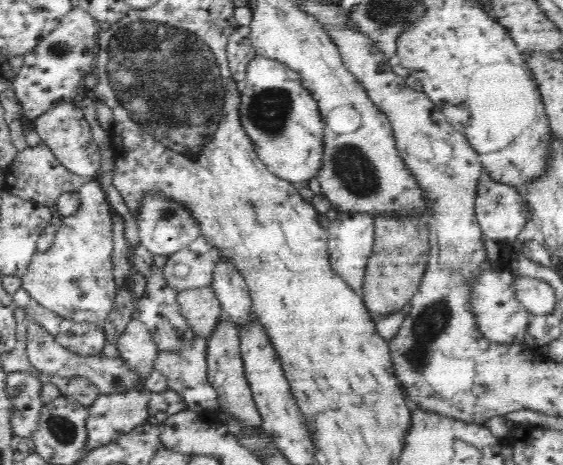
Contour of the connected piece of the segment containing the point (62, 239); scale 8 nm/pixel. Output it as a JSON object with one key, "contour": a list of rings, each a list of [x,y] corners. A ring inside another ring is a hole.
{"contour":[[[98,178],[89,179],[78,191],[81,206],[72,216],[63,217],[61,227],[56,232],[53,244],[43,253],[36,251],[22,276],[22,288],[29,292],[33,300],[55,314],[73,322],[102,322],[111,312],[118,296],[117,284],[113,276],[113,208]]]}

